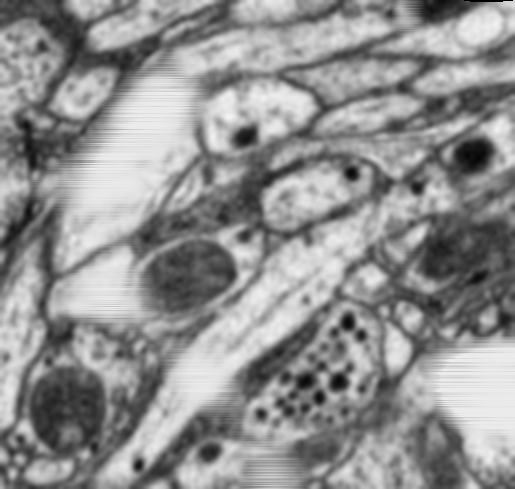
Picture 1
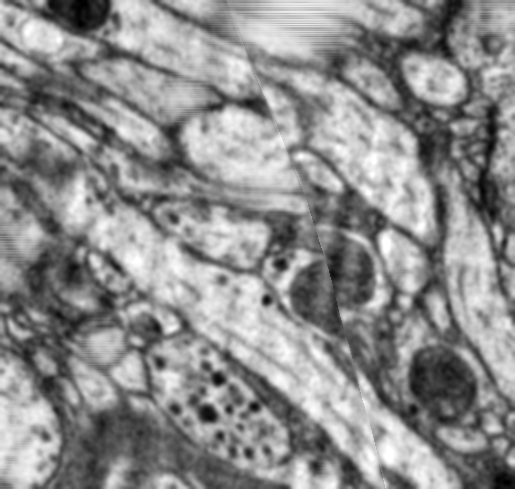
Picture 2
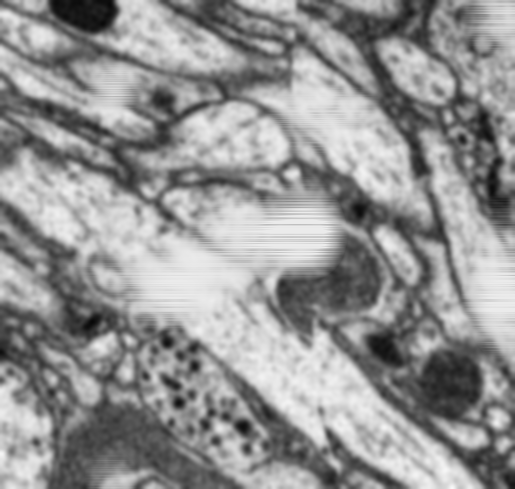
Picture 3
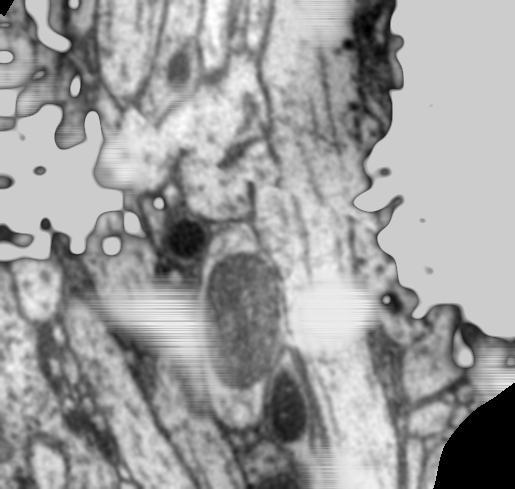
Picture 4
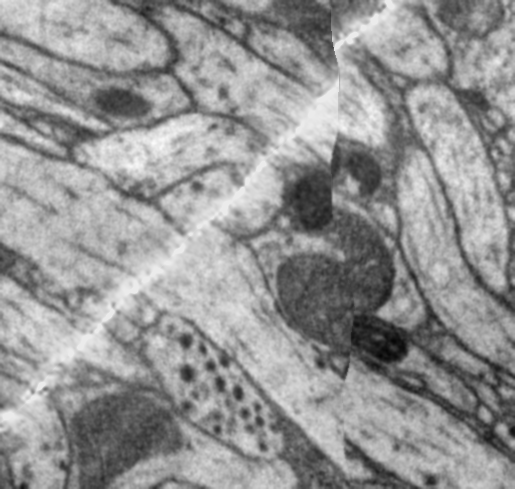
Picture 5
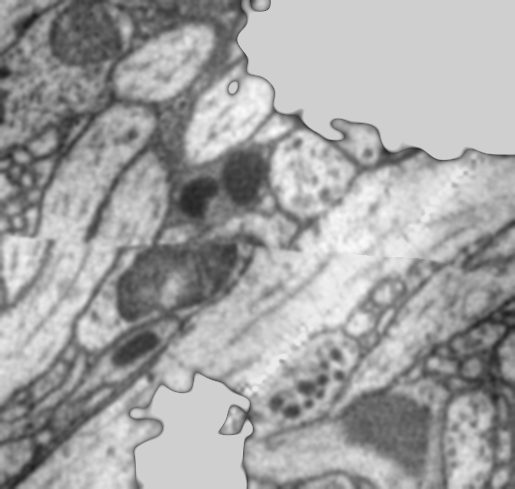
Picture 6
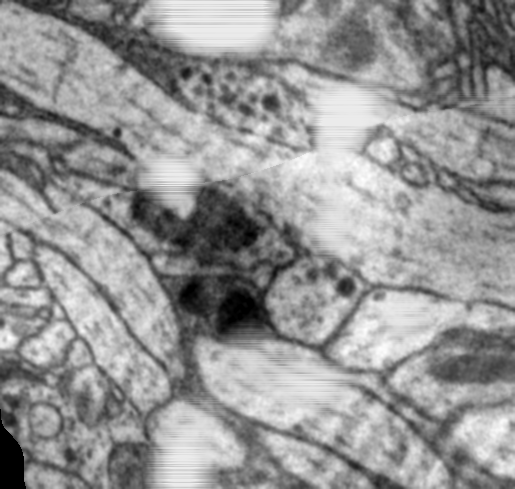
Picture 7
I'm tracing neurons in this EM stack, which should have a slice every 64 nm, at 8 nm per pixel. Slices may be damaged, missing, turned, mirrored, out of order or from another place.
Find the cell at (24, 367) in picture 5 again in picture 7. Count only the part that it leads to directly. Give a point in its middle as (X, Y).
(508, 106)

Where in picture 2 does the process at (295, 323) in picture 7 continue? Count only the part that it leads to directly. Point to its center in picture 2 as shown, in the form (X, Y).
(233, 238)

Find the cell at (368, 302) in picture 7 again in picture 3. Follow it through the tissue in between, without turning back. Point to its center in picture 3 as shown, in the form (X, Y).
(236, 136)

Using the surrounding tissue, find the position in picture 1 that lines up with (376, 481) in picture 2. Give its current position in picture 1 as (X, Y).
(145, 473)

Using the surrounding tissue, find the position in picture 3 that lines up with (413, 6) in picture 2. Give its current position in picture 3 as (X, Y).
(403, 0)

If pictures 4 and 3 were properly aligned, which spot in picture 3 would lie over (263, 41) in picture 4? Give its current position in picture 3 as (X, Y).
(85, 159)

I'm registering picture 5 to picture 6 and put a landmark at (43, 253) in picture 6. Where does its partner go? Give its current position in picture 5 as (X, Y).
(462, 234)

